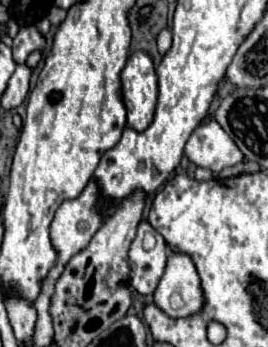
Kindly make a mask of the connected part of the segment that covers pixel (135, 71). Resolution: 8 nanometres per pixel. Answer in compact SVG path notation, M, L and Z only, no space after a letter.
M134 51L128 57L120 79L120 93L128 111L128 125L136 131L144 131L154 117L158 97L156 71L150 55L146 51Z

